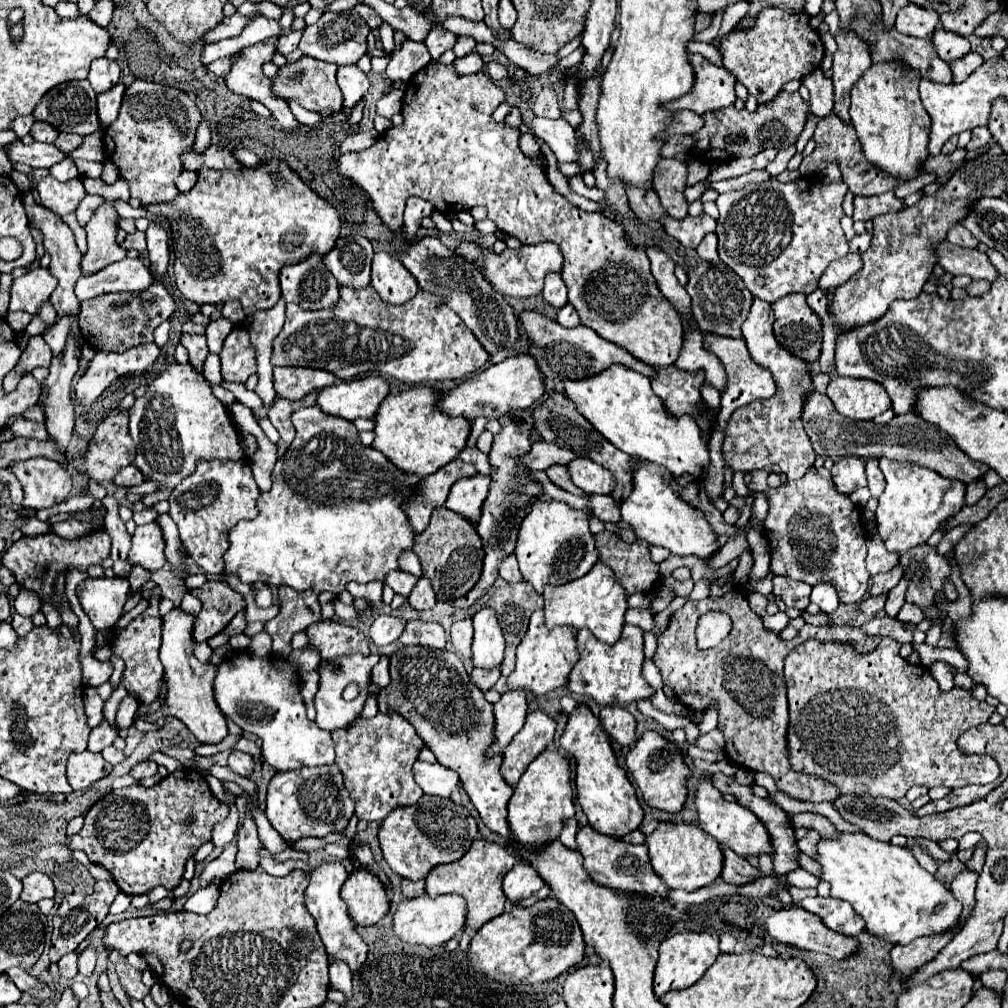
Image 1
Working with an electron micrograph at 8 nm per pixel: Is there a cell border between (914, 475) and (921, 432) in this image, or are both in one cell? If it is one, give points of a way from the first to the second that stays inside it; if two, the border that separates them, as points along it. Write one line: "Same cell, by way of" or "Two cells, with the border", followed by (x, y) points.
Two cells, with the border (878, 459), (887, 457), (894, 461), (915, 463), (919, 466), (933, 469), (944, 477), (960, 480), (967, 484)

